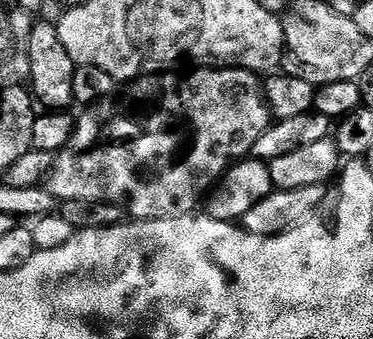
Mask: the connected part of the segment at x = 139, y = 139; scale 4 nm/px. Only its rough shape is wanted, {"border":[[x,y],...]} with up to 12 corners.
{"border":[[250,68],[86,105],[56,201],[185,216],[273,119]]}

